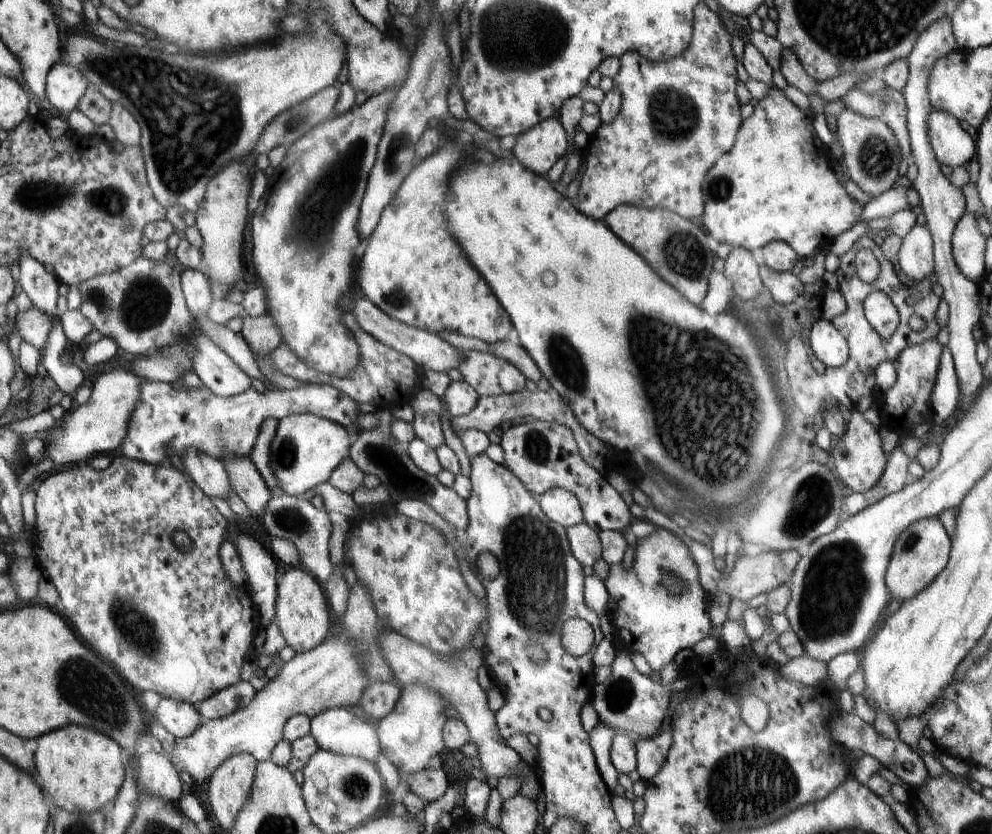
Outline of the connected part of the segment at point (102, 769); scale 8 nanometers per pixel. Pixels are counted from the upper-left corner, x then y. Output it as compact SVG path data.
M68 725L56 730L51 730L50 732L39 736L37 738L37 742L38 748L35 752L33 752L35 769L37 770L36 779L44 792L53 798L53 801L58 809L67 810L72 814L89 813L101 810L108 803L112 802L113 798L116 798L116 795L118 794L118 791L120 790L120 787L125 779L125 759L123 750L113 738L110 738L109 736L106 736L97 730L92 730L91 728L85 726Z

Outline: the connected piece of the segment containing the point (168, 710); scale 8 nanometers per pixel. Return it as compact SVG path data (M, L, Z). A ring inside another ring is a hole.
M166 697L160 700L154 718L177 739L190 736L202 724L195 705Z

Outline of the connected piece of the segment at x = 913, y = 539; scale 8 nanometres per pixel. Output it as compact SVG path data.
M936 517L914 521L898 536L891 561L885 574L885 585L889 592L890 601L896 598L901 603L913 599L922 592L946 568L950 558L952 541L946 529Z

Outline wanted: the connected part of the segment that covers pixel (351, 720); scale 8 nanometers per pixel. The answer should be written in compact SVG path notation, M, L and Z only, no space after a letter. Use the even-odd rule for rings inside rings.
M338 707L325 710L313 717L311 719L310 735L317 740L320 749L339 755L352 755L375 763L378 755L382 753L375 730L376 725L373 722L364 722L364 720L357 718L344 707Z

